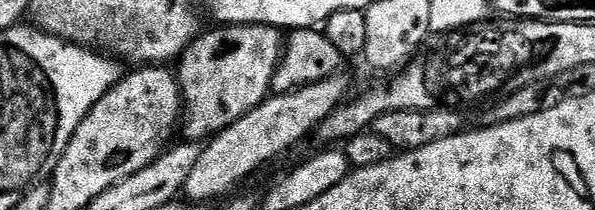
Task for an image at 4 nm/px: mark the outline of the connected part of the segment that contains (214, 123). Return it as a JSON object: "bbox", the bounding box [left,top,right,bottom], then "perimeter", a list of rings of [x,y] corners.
{"bbox":[177,24,284,140],"perimeter":[[[227,24],[222,28],[215,28],[219,30],[211,30],[208,32],[200,33],[199,37],[183,51],[181,57],[178,59],[177,65],[177,81],[179,84],[179,93],[183,99],[183,109],[181,111],[181,134],[187,140],[207,140],[212,136],[225,129],[227,126],[237,121],[241,116],[245,116],[253,108],[257,108],[263,102],[263,99],[271,94],[271,81],[273,80],[273,72],[279,63],[279,56],[283,53],[284,39],[281,37],[280,31],[274,26],[256,26],[254,24]]]}

